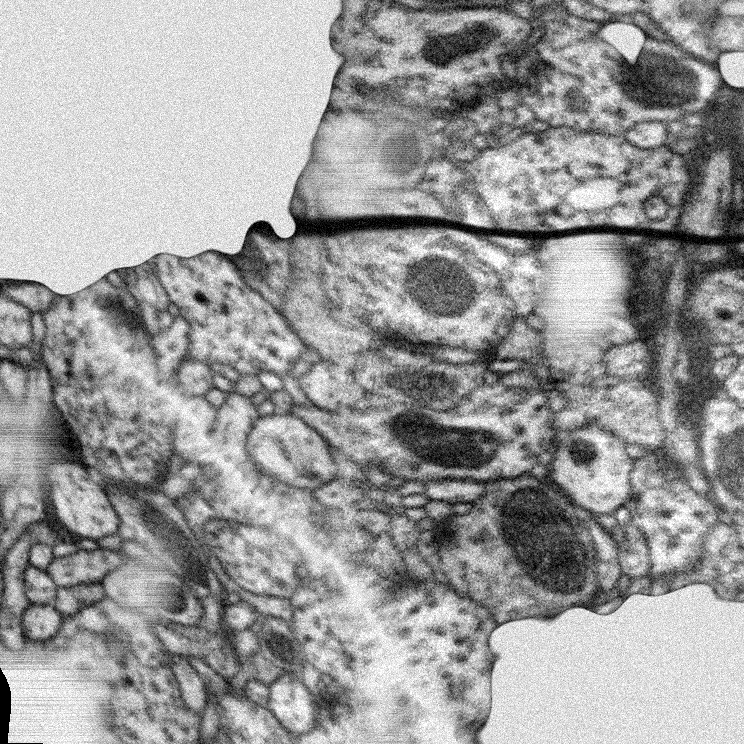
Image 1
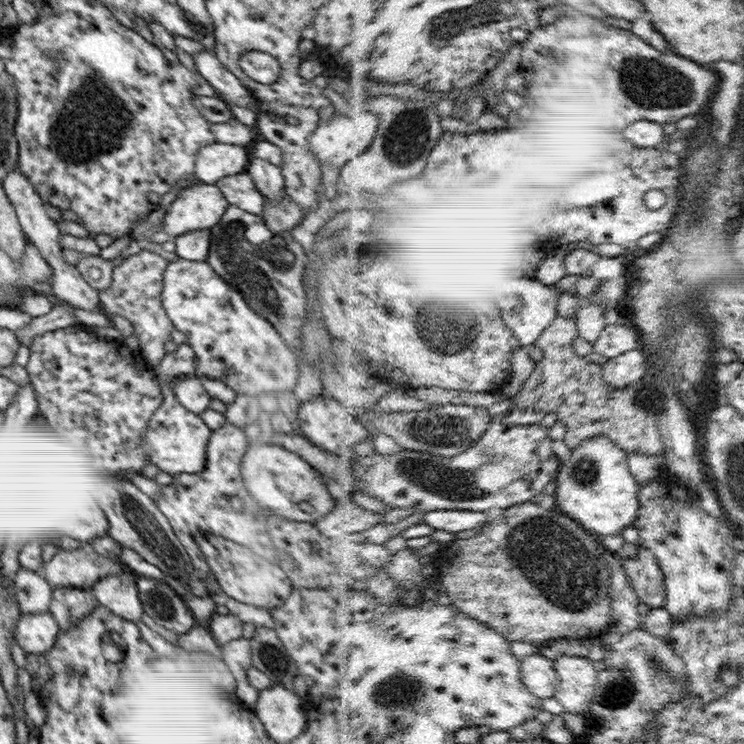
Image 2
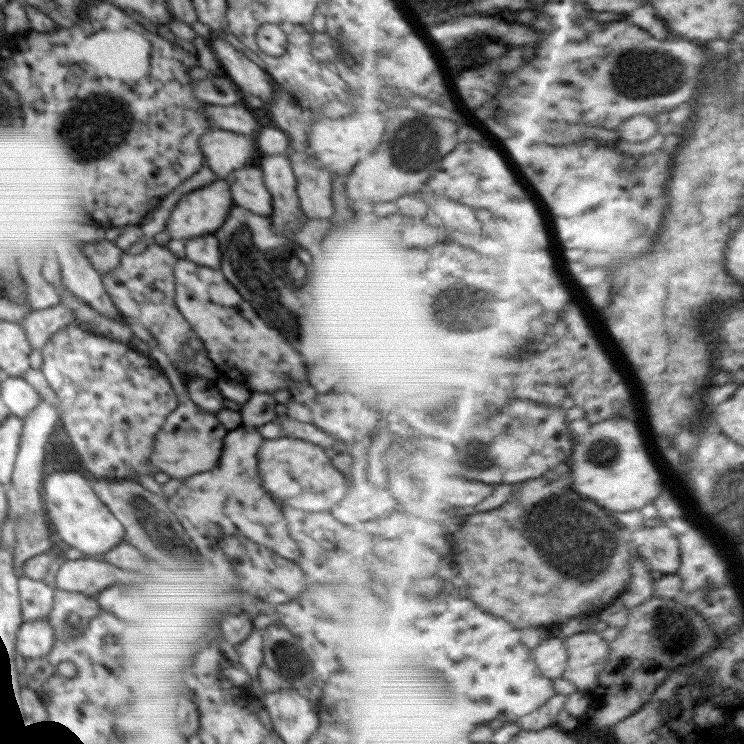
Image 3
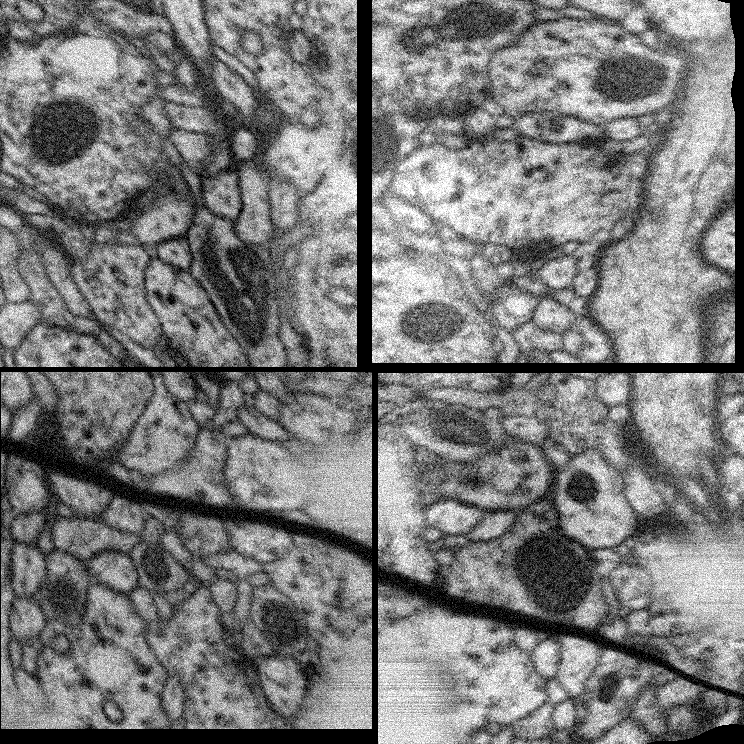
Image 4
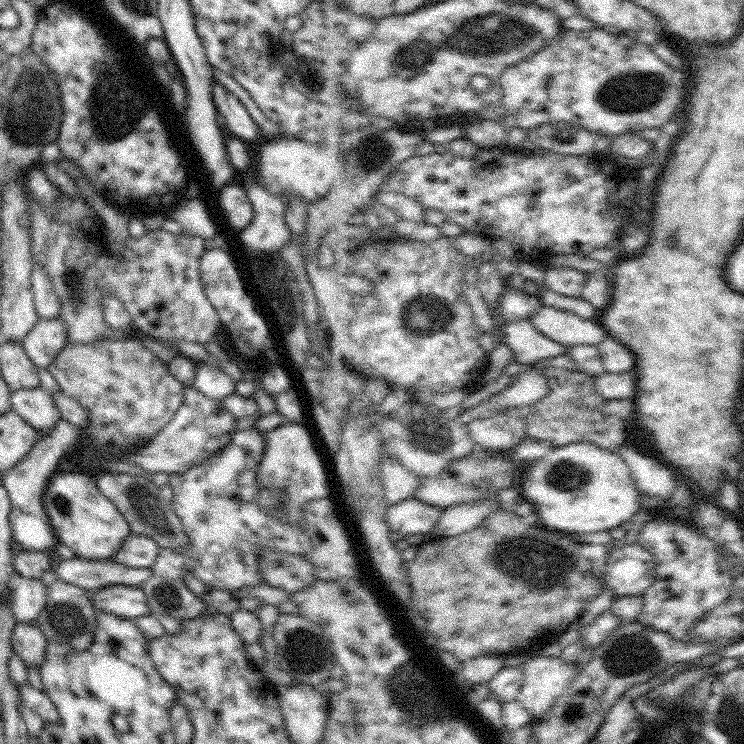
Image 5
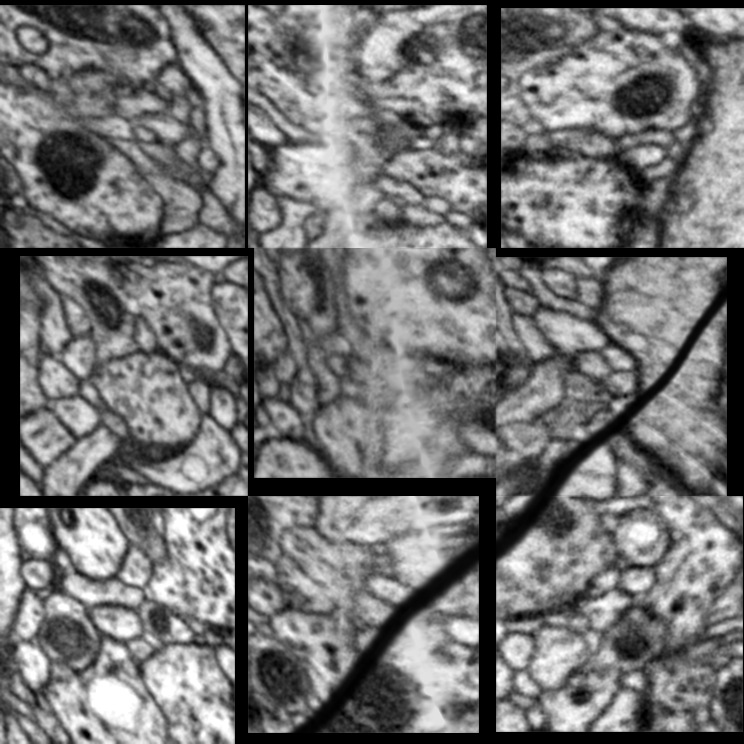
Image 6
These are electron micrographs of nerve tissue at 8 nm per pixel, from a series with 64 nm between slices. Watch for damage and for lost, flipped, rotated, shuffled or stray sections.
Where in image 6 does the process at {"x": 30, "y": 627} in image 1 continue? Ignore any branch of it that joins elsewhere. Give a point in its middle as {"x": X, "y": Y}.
{"x": 35, "y": 664}

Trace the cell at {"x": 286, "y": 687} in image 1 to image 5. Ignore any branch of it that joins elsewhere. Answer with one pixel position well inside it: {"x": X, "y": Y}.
{"x": 306, "y": 708}

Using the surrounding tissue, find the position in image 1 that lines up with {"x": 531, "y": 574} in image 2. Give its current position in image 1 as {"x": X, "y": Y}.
{"x": 522, "y": 553}

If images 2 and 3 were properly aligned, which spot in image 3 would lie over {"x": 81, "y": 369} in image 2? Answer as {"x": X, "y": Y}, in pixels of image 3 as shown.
{"x": 95, "y": 370}

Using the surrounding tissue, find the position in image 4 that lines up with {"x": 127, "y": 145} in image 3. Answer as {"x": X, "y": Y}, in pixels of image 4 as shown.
{"x": 101, "y": 145}

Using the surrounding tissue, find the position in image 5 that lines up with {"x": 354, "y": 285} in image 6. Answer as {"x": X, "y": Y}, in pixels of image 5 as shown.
{"x": 322, "y": 305}

